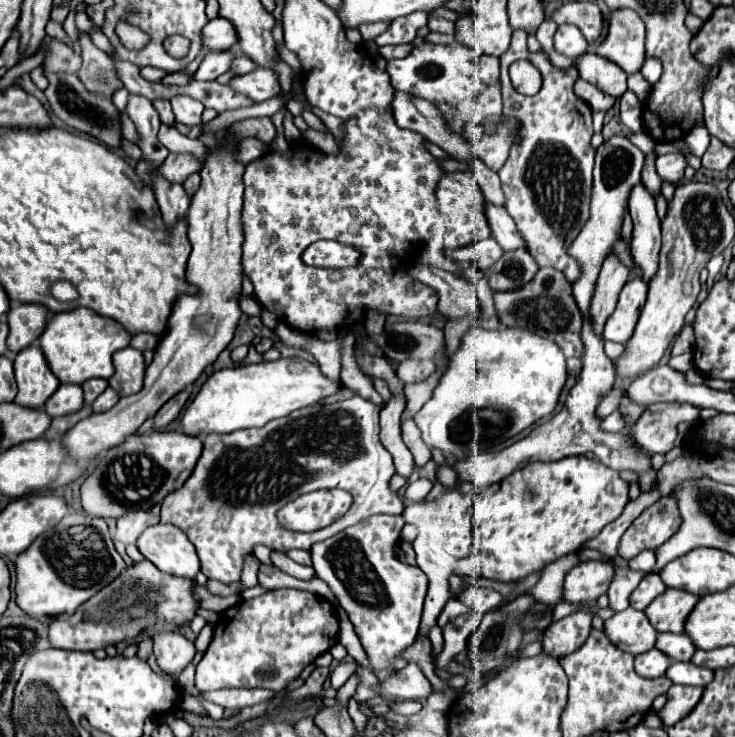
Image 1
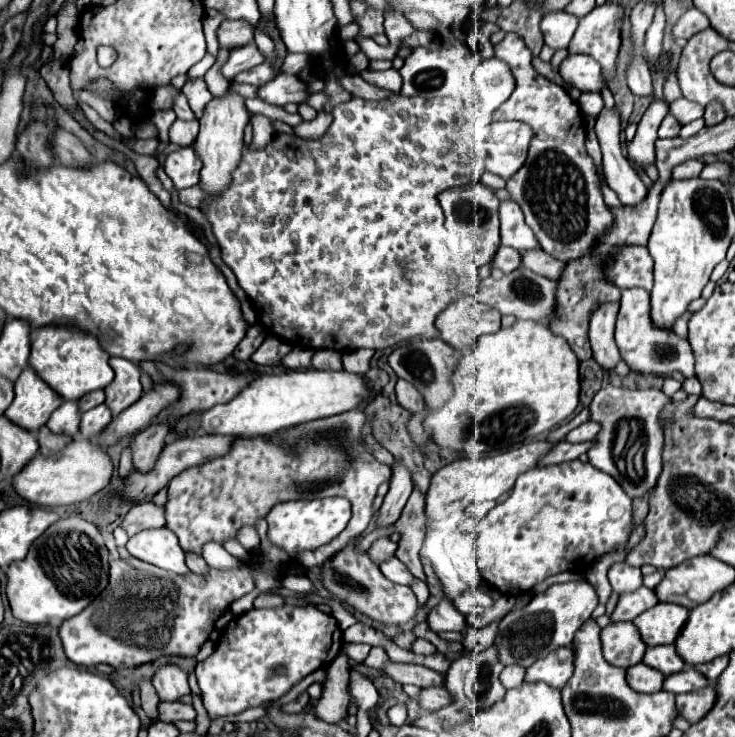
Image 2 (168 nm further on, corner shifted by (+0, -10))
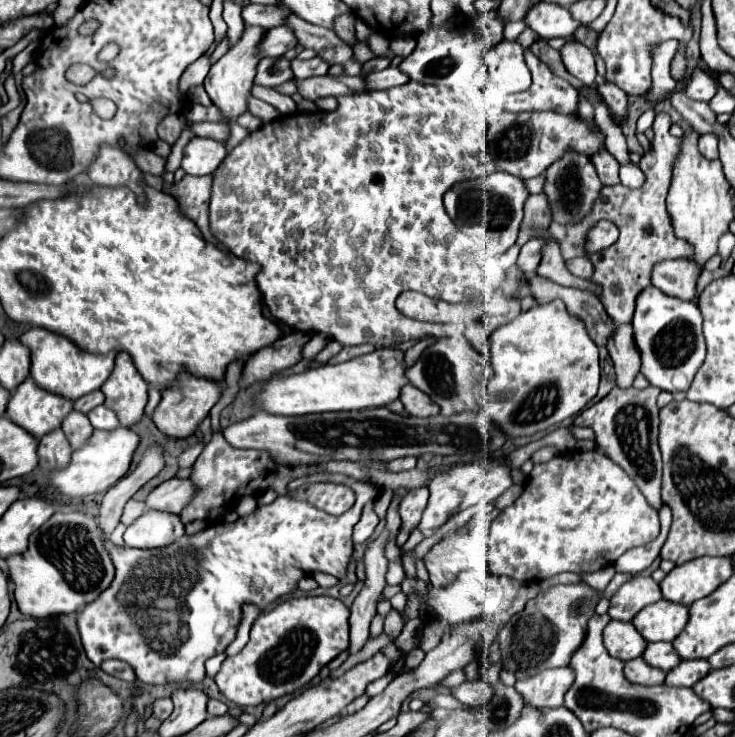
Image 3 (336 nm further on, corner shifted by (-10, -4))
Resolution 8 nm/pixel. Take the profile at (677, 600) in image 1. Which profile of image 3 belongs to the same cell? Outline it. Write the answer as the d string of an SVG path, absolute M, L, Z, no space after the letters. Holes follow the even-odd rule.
M659 600L651 606L645 606L633 618L633 624L647 642L659 642L659 640L673 642L687 626L687 620L689 620L687 606L673 604L669 600Z

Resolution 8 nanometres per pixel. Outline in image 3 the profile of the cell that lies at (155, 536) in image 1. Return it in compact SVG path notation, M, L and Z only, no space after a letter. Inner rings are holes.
M145 512L125 532L125 544L131 548L165 548L185 534L179 516Z

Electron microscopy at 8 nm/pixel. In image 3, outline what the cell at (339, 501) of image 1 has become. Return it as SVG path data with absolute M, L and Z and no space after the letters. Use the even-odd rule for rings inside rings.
M313 474L287 486L287 494L277 496L271 504L259 506L253 514L239 518L233 524L217 522L195 536L183 536L179 542L165 550L137 550L129 546L109 546L111 560L115 564L115 578L111 586L99 594L99 598L87 604L77 614L77 628L87 658L99 666L103 660L117 658L135 670L137 678L147 684L167 682L199 682L205 676L205 660L225 652L235 638L241 622L241 606L257 604L259 608L269 606L279 596L285 596L297 588L303 576L313 572L327 572L339 580L345 576L347 564L353 554L351 530L359 522L359 514L365 502L379 496L375 484L355 482L353 478L339 478L339 474ZM311 482L333 482L349 486L355 492L355 504L341 516L331 516L305 500L295 500L291 492Z

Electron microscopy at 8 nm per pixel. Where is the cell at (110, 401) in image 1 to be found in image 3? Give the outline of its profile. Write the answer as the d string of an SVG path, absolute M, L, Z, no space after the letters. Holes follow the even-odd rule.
M97 406L97 408L93 408L93 410L87 414L87 418L89 418L91 426L97 428L97 430L115 430L115 428L121 426L117 414L115 414L111 408L107 408L107 406Z

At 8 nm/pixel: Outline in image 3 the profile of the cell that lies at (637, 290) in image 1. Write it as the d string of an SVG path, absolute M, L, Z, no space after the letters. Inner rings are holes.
M655 286L639 292L633 314L633 338L641 354L641 374L651 386L669 392L687 390L703 364L705 338L701 332L701 312L695 302L685 302L663 294Z

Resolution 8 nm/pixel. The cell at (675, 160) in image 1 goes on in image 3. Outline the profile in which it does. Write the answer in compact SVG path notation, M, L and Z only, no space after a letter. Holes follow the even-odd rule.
M705 134L699 138L699 152L701 156L705 156L707 160L715 160L717 158L717 138L711 134Z

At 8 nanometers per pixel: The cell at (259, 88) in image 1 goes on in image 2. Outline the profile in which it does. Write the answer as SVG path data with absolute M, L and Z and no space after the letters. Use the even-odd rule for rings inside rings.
M279 72L277 78L273 78L269 84L259 88L259 98L263 98L269 104L277 104L277 106L285 106L287 102L295 102L295 104L303 104L309 98L309 86L299 80L297 76L289 76Z

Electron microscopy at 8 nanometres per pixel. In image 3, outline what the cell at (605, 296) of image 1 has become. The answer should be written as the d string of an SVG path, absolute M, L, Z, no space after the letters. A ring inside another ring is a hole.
M617 324L615 334L607 342L609 356L615 366L617 374L617 386L629 388L633 384L633 378L639 372L641 358L637 352L637 346L633 342L633 328L631 324Z

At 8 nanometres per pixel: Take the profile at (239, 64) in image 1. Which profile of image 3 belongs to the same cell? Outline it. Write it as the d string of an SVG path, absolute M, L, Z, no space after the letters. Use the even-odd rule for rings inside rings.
M285 56L281 58L263 58L257 64L257 76L255 76L255 84L259 86L279 86L283 82L289 82L293 78L293 72L289 68L289 60Z

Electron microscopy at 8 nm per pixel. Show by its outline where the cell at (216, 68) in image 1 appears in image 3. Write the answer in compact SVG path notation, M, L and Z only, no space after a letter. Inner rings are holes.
M287 26L271 28L263 36L263 40L257 44L257 56L259 58L279 58L289 50L289 44L291 48L295 46L295 36L287 30Z

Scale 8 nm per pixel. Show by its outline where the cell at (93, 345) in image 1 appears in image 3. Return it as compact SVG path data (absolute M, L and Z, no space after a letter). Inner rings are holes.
M33 326L31 330L27 330L19 340L25 346L29 346L29 350L31 350L31 362L33 362L31 378L35 378L35 382L39 382L39 386L43 386L45 390L63 394L65 398L71 398L71 400L77 400L77 398L101 388L115 368L117 352L111 350L107 354L93 354L93 352L79 348L69 338L49 332L45 328L39 328L39 326Z

